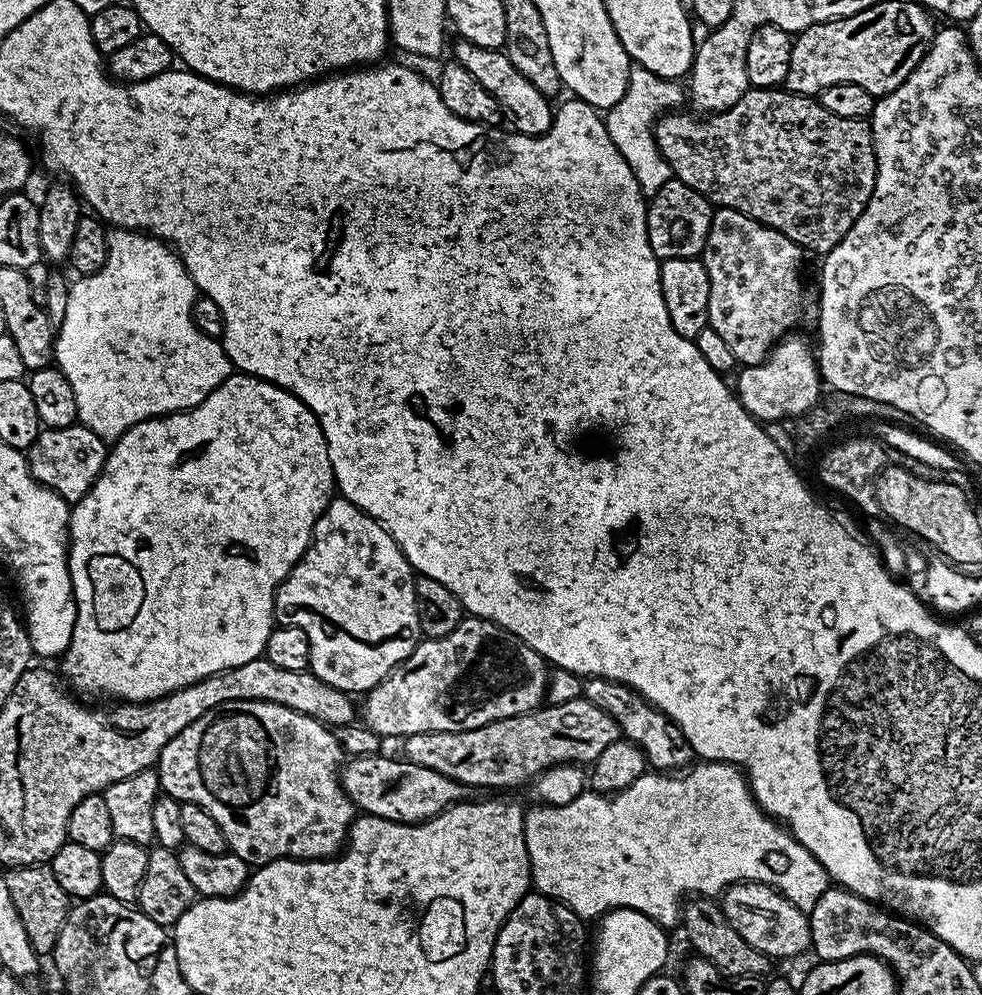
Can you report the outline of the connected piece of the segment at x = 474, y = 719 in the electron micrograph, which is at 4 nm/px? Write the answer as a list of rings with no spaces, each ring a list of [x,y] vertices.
[[[466,618],[450,634],[437,640],[421,639],[416,649],[381,684],[362,700],[362,723],[381,738],[407,738],[423,732],[465,732],[495,720],[517,716],[545,703],[549,665],[526,642],[519,640],[494,622]]]

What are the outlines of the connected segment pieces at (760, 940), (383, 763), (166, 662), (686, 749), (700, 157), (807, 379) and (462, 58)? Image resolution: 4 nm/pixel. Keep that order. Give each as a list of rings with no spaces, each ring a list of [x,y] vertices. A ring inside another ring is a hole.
[[[757,880],[731,884],[722,893],[722,907],[730,926],[738,930],[741,938],[769,958],[800,956],[812,947],[808,913],[798,910],[798,906],[794,906],[794,902],[785,898],[777,888],[760,884]]]
[[[384,755],[353,756],[340,769],[340,785],[361,813],[399,824],[420,824],[465,799],[465,785],[454,778],[446,778],[438,770],[426,770],[426,766],[418,766],[407,758],[391,760]]]
[[[227,376],[198,406],[186,412],[171,412],[169,416],[152,416],[130,426],[130,430],[109,447],[104,468],[94,486],[90,486],[87,494],[70,508],[68,569],[72,595],[76,597],[76,629],[68,651],[62,657],[63,679],[77,693],[85,692],[80,693],[85,697],[113,696],[111,699],[116,702],[142,704],[160,700],[210,674],[261,659],[274,627],[276,588],[308,549],[314,526],[326,510],[328,501],[333,499],[335,488],[326,438],[316,415],[293,392],[257,376]]]
[[[590,676],[583,681],[583,699],[594,702],[594,706],[606,710],[606,714],[610,714],[614,722],[618,722],[621,737],[640,748],[649,769],[660,774],[672,774],[677,770],[687,769],[693,763],[694,753],[682,730],[678,730],[670,717],[659,712],[653,704],[648,703],[645,696],[630,686],[614,682],[610,678]]]
[[[749,87],[748,91],[742,94],[742,98],[738,98],[738,102],[734,102],[734,106],[730,106],[725,112],[717,112],[707,118],[701,118],[696,114],[691,115],[687,116],[684,110],[676,110],[671,114],[659,117],[654,129],[656,145],[666,158],[668,165],[672,167],[673,177],[686,182],[686,186],[698,190],[707,198],[709,204],[716,208],[738,210],[742,214],[762,222],[768,228],[786,234],[786,238],[790,238],[790,242],[794,242],[805,253],[820,252],[819,254],[826,254],[830,250],[834,250],[834,246],[838,246],[838,242],[842,242],[842,238],[846,238],[850,226],[854,226],[854,222],[858,222],[862,210],[866,210],[876,185],[876,147],[872,137],[872,126],[867,119],[838,118],[838,114],[830,114],[830,110],[826,110],[826,106],[822,106],[819,99],[789,94],[783,87]]]
[[[797,334],[780,341],[761,364],[749,364],[739,369],[740,377],[734,380],[734,391],[740,404],[761,422],[799,418],[821,399],[822,377],[817,357],[808,344]]]
[[[457,39],[455,63],[466,66],[478,82],[482,82],[482,90],[486,90],[500,104],[500,111],[505,121],[509,120],[511,131],[521,132],[524,136],[541,136],[546,130],[550,130],[554,108],[549,97],[544,96],[538,90],[538,86],[533,86],[531,82],[526,82],[518,70],[514,70],[514,62],[503,50],[493,50],[474,46],[469,40]]]

